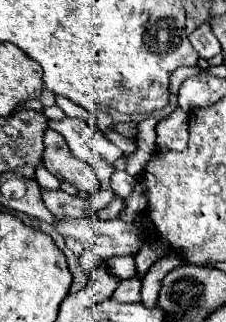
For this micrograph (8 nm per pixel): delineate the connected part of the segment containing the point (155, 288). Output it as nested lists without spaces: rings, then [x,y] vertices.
[[[169,255],[167,259],[160,259],[149,268],[143,279],[143,297],[141,297],[145,305],[157,303],[161,281],[169,271],[183,265],[183,261],[185,259],[181,259],[181,255]]]

